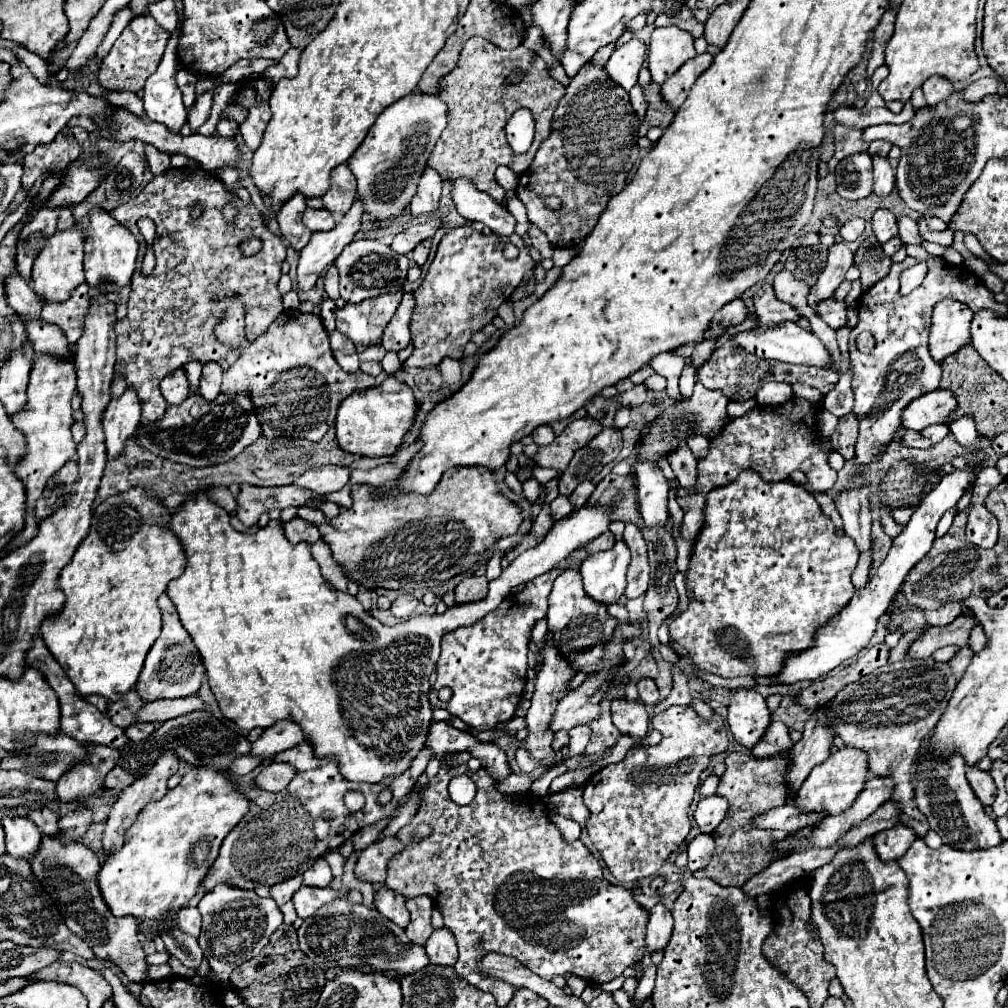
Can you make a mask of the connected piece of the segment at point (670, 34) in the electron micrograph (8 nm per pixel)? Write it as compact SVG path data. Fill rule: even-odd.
M661 27L655 29L649 43L649 71L655 83L663 85L667 77L671 77L683 63L693 59L693 35L681 31L679 27Z

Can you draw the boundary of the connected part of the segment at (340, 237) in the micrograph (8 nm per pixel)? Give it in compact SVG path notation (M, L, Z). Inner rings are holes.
M355 199L349 213L327 233L313 233L309 245L301 251L299 267L297 267L297 285L303 291L313 289L325 267L329 267L339 253L353 241L353 237L361 231L363 223L363 203Z

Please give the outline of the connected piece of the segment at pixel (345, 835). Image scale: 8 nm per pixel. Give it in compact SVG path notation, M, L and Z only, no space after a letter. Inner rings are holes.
M307 741L287 751L281 751L275 757L275 761L291 763L297 771L297 777L287 785L287 789L279 793L263 793L261 789L253 785L253 777L259 771L263 771L263 767L269 765L269 761L263 761L253 773L235 779L235 785L237 787L243 785L245 797L251 801L249 813L225 837L219 857L203 881L205 889L211 891L219 883L227 883L239 889L255 889L259 885L275 885L275 883L281 883L285 879L305 873L315 863L315 859L319 859L327 851L341 847L365 825L377 823L385 815L393 813L399 799L405 797L413 789L417 777L425 771L429 763L429 751L423 749L413 761L411 769L407 769L403 775L381 781L377 785L345 781L339 773L337 761L315 757L313 747ZM385 787L393 791L393 797L387 805L381 805L377 797ZM349 789L357 789L365 795L365 805L357 813L349 811L343 803L343 795Z

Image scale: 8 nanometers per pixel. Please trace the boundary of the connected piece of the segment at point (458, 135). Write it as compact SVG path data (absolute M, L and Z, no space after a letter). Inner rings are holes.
M481 37L469 39L461 51L457 67L441 81L439 97L449 105L449 125L435 143L427 165L437 169L437 173L449 181L469 177L473 179L479 191L485 191L495 201L503 203L505 189L497 185L495 169L499 165L505 165L515 173L523 173L529 169L531 159L535 157L541 141L549 137L551 117L563 93L565 87L559 85L559 81L551 79L545 61L541 57L535 57L535 53L527 47L519 45L513 51L503 51ZM513 71L525 71L527 77L519 85L505 85L507 75L511 75ZM521 107L527 107L535 119L535 139L529 151L523 155L515 153L507 145L505 137L507 121Z

